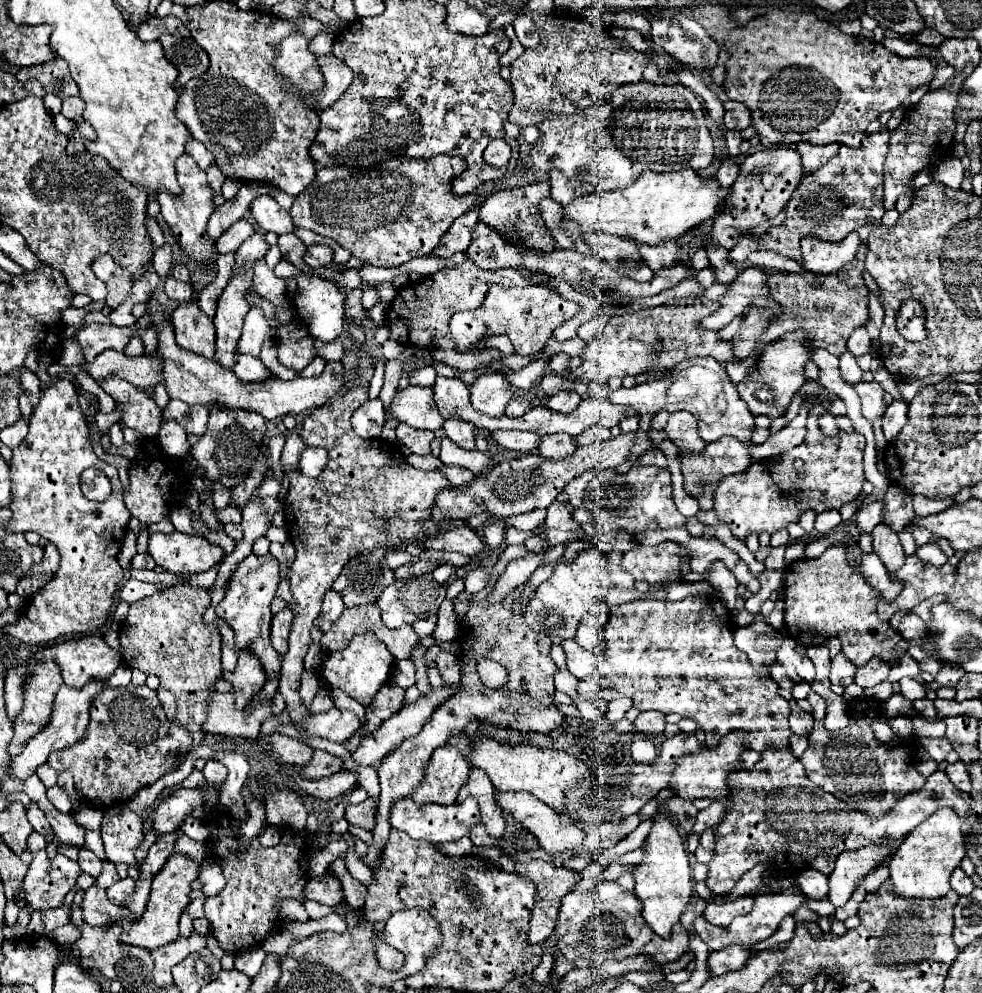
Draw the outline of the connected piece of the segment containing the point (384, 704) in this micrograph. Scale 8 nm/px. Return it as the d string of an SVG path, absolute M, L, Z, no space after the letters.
M386 684L382 686L382 692L378 692L378 696L374 698L374 704L370 704L370 708L366 708L366 726L360 728L356 732L356 736L352 736L352 740L348 740L344 746L348 748L348 752L352 752L358 746L358 736L362 736L362 732L372 732L374 728L378 728L378 724L382 724L382 720L394 716L400 708L402 708L402 700L404 700L404 690L398 688L396 684Z

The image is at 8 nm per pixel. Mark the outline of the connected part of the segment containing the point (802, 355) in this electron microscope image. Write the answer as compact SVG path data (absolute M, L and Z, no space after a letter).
M792 332L792 334L784 334L780 340L770 342L768 346L764 346L762 356L756 364L758 368L758 376L746 376L740 384L738 384L738 392L742 396L742 400L746 400L750 412L754 416L770 416L770 418L780 418L786 414L786 408L790 406L792 396L806 384L806 376L804 376L804 366L808 360L812 360L814 350L808 346L808 340L802 336L802 332Z

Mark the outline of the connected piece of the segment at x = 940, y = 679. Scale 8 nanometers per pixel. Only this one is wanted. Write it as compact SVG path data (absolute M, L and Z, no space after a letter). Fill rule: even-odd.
M942 666L942 670L938 672L934 684L926 684L926 688L940 688L940 686L950 686L950 688L956 688L958 680L964 676L966 672L960 668L960 666Z

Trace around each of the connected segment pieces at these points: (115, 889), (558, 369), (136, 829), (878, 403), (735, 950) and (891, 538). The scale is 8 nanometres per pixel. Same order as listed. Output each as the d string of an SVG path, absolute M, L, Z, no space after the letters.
M132 878L118 880L118 882L112 884L106 892L108 892L110 902L114 902L114 904L124 904L124 902L132 896L132 892L134 892L134 880L132 880Z
M558 352L556 356L550 358L548 372L552 372L552 374L568 374L570 372L568 362L570 362L570 356L566 352Z
M124 808L122 812L108 810L102 820L102 840L108 846L108 860L114 864L128 864L140 866L136 860L136 850L140 848L144 834L142 834L142 820Z
M858 382L854 388L862 400L862 416L870 424L880 420L888 408L884 402L884 388L878 382Z
M732 944L728 948L710 952L708 968L714 976L722 976L722 974L732 972L732 970L742 970L746 966L748 958L750 958L748 948L742 948L740 944Z
M878 524L872 530L872 538L874 538L874 552L880 556L886 570L896 572L906 560L896 532L888 524Z

